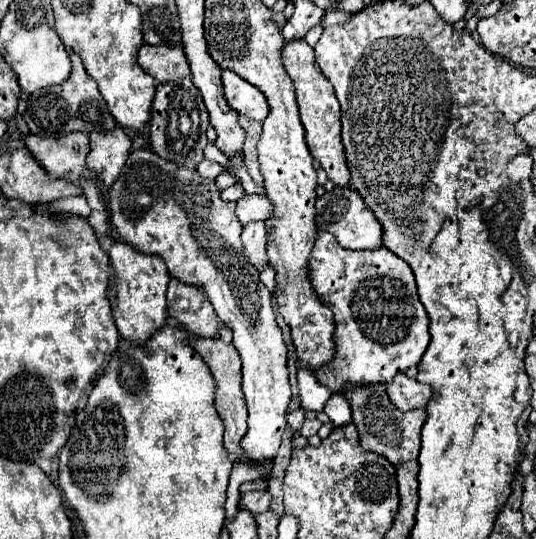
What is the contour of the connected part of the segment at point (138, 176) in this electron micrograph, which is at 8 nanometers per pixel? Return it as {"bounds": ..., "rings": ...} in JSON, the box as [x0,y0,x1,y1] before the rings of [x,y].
{"bounds":[111,149,291,465],"rings":[[[137,149],[129,153],[129,159],[113,185],[111,191],[111,213],[113,225],[121,239],[129,241],[133,247],[145,253],[157,253],[163,257],[171,277],[181,283],[201,287],[211,301],[215,315],[221,323],[233,331],[233,347],[239,351],[243,361],[243,393],[249,409],[249,431],[241,439],[247,459],[241,459],[247,465],[255,465],[265,457],[275,457],[281,435],[285,429],[287,405],[291,399],[291,385],[287,373],[287,347],[283,343],[281,329],[275,323],[271,309],[271,295],[259,279],[259,271],[249,263],[241,245],[241,223],[235,215],[235,203],[221,199],[221,189],[215,181],[207,181],[197,173],[197,169],[177,167],[175,163],[157,157],[153,151]]]}

